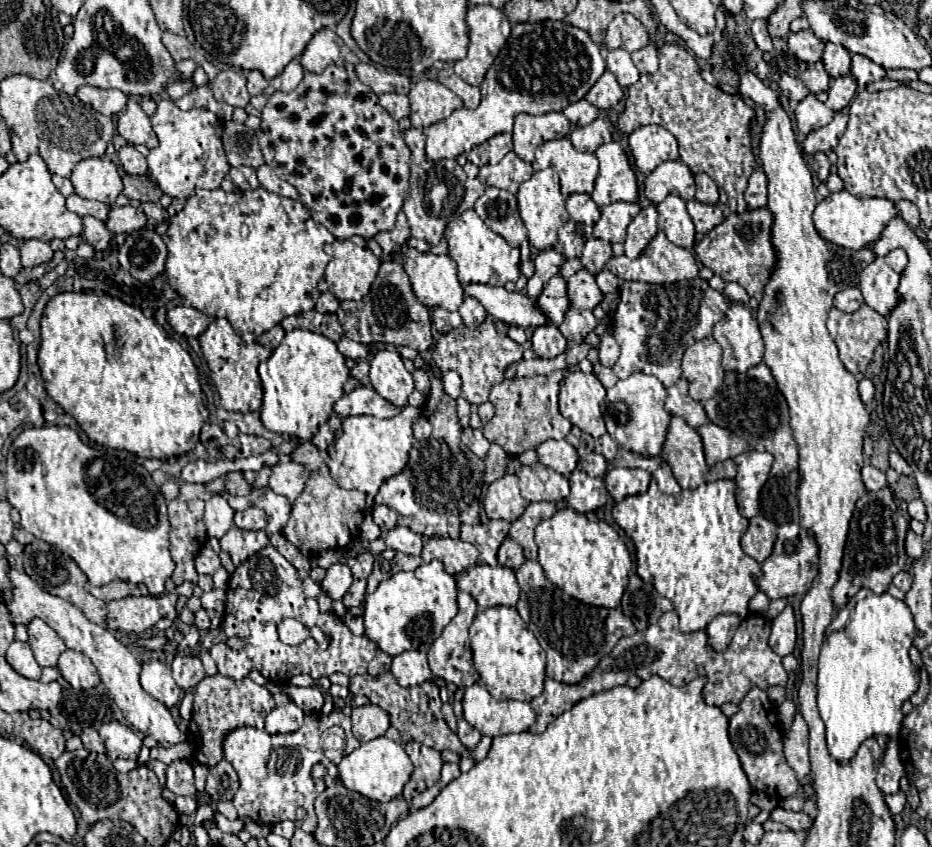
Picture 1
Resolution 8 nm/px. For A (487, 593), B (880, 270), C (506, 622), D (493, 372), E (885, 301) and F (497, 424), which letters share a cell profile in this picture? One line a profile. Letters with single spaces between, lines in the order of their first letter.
A
B E
C
D
F

